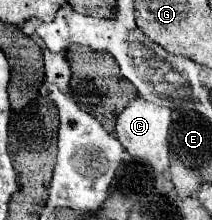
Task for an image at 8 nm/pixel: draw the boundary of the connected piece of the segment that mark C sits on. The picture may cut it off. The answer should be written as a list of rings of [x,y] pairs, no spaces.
[[[135,98],[131,104],[123,108],[117,116],[117,138],[123,148],[145,162],[149,162],[157,172],[165,172],[169,166],[169,126],[171,126],[171,108],[159,106],[155,102]]]

